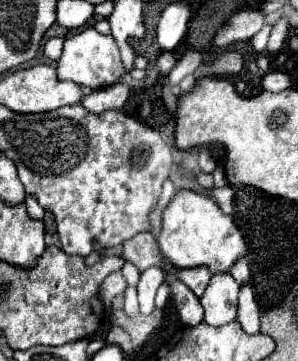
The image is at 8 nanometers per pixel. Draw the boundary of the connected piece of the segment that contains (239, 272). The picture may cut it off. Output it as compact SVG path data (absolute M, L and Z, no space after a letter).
M240 257L240 259L232 265L230 273L234 273L234 279L236 279L238 283L248 281L248 279L250 279L250 275L248 275L248 259L246 259L246 257Z

